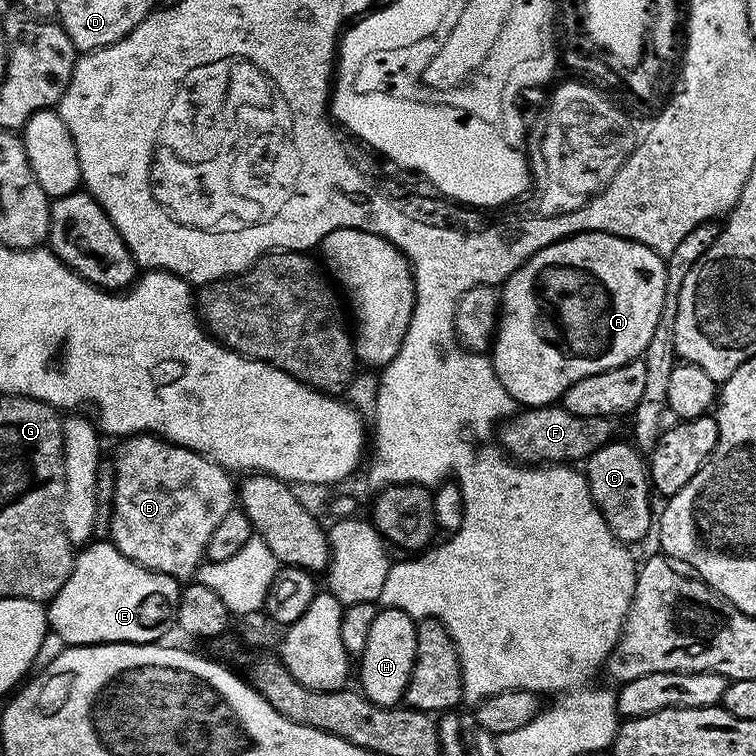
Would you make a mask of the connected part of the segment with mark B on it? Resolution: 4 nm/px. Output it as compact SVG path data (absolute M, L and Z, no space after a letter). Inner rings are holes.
M152 433L125 437L112 460L115 476L115 498L110 506L111 543L119 552L144 568L166 573L179 580L189 579L204 558L210 536L219 522L236 504L236 484L227 469L198 455L196 451L170 443Z

